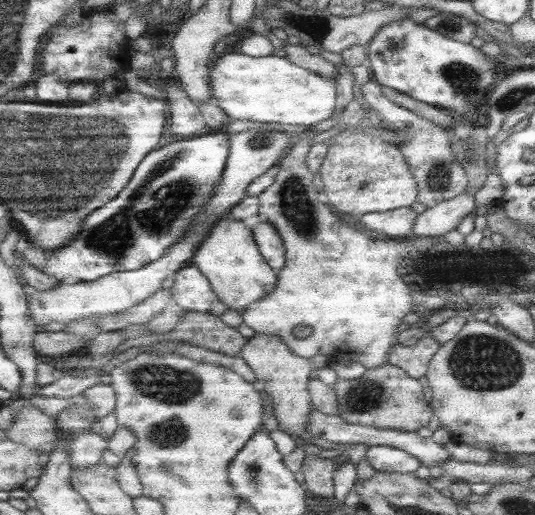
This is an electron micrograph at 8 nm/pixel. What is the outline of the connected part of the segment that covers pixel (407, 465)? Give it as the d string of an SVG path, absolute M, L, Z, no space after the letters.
M387 445L370 446L364 458L371 463L374 471L409 474L421 466L417 457Z

